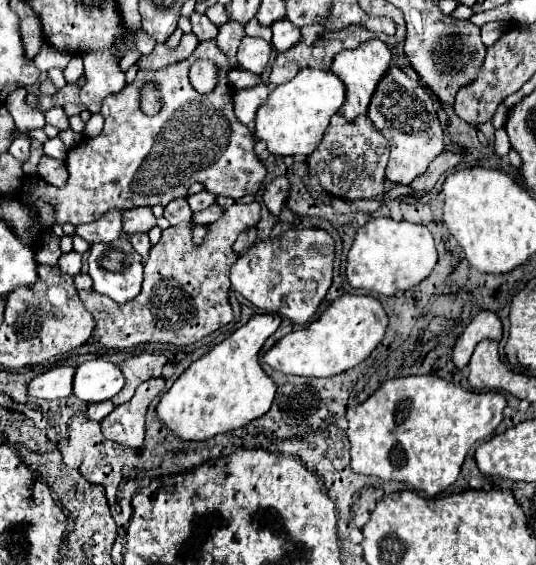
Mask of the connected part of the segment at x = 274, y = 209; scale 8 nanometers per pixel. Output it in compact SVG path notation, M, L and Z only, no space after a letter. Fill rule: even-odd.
M285 176L281 178L275 178L263 192L263 202L265 206L269 208L269 212L273 216L279 216L281 208L285 206L287 202L287 196L289 196L289 180Z

